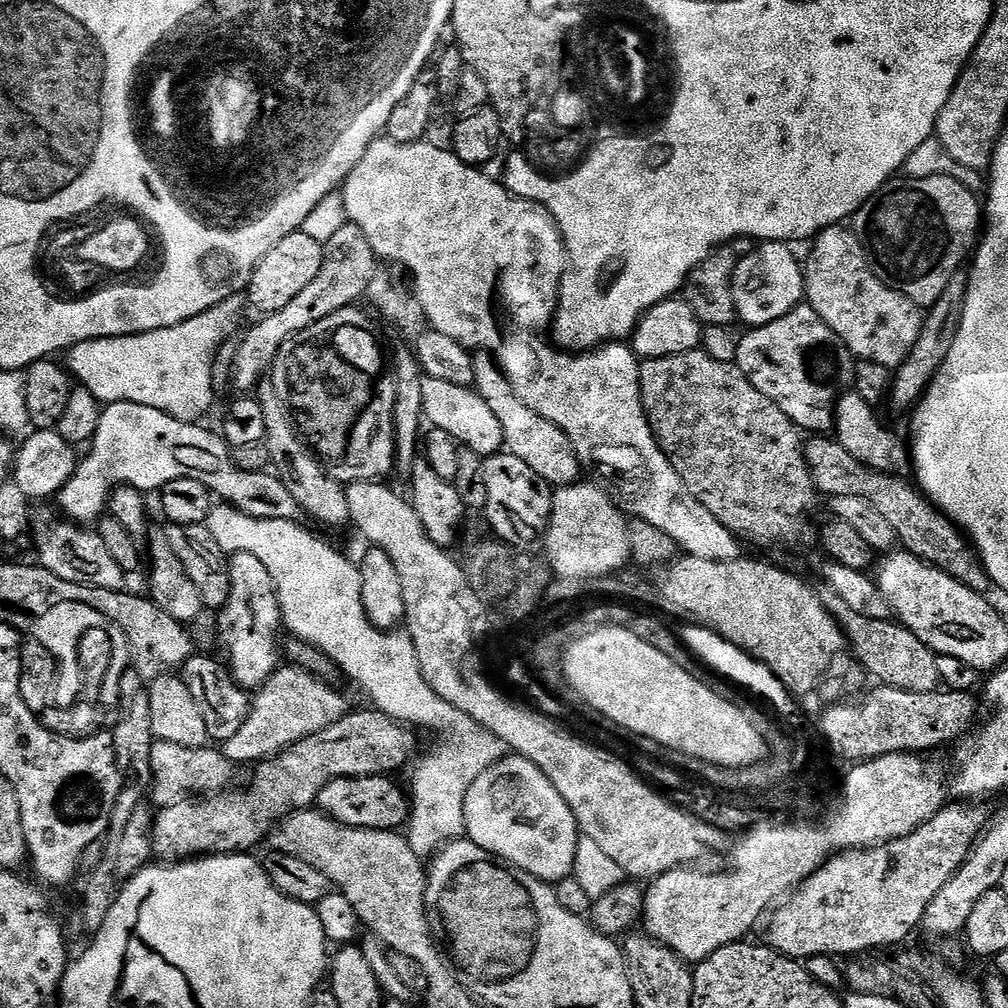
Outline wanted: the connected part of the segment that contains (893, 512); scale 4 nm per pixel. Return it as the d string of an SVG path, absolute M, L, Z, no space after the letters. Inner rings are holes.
M828 434L813 435L805 443L804 457L816 491L821 497L866 498L866 502L870 502L870 506L875 506L890 522L903 551L914 554L931 568L950 574L950 578L970 586L970 590L981 594L993 591L992 579L980 563L976 549L965 539L961 529L931 503L915 483L907 484L903 480L903 475L879 472L858 462L858 458L853 458L847 450L842 450L839 442Z

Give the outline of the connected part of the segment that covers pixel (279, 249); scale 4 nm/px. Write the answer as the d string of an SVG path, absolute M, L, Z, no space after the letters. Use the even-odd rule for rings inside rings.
M303 230L294 234L286 234L266 258L258 262L258 266L252 272L252 277L246 289L246 300L249 305L257 308L257 313L267 314L282 310L289 302L294 302L310 282L314 282L318 270L322 270L322 258L324 257L324 245L320 244L310 234Z

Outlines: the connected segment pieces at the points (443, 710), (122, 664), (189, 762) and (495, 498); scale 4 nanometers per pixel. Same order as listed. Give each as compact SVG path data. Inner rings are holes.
M223 502L217 503L212 509L206 521L207 528L214 536L214 540L218 542L225 554L233 552L245 552L246 554L254 554L254 558L259 558L262 566L266 566L266 570L270 570L270 578L274 578L274 586L278 594L278 602L280 603L280 615L282 624L285 629L292 631L291 635L297 640L305 640L307 644L313 644L318 650L322 650L331 660L336 663L337 669L341 673L344 672L352 680L357 680L360 683L360 688L373 700L375 711L385 712L392 720L398 720L405 726L411 726L413 729L421 730L425 728L428 732L433 732L436 735L436 741L428 748L428 753L424 757L421 755L415 761L416 769L412 772L412 788L410 784L410 815L406 825L406 835L410 842L410 850L414 850L414 854L418 854L421 858L431 857L438 852L446 844L452 843L454 840L459 840L466 832L466 794L470 794L470 786L474 786L474 782L478 782L478 778L492 764L497 764L499 760L503 760L509 755L510 749L504 745L502 738L498 738L494 734L490 734L490 730L486 730L478 722L474 722L474 718L470 718L470 714L462 714L462 710L458 710L458 706L450 706L450 702L446 702L446 698L438 698L438 694L434 694L434 690L430 686L430 682L426 682L426 678L422 674L422 670L418 666L418 654L414 650L414 642L412 637L404 630L385 630L376 628L368 621L366 610L362 606L362 578L360 577L360 569L355 563L352 564L340 552L335 552L330 545L324 540L319 540L314 533L308 528L303 528L300 522L296 520L263 520L262 518L254 518L250 514L240 512L231 504Z
M62 602L61 605L54 606L48 613L42 614L35 622L35 626L30 630L31 635L48 650L57 664L57 682L54 693L55 701L62 707L71 706L79 699L79 692L84 688L83 669L80 665L80 644L82 638L90 630L106 630L114 643L114 658L108 668L104 692L106 692L106 702L110 706L116 705L122 696L122 678L134 658L134 653L129 646L129 638L122 626L110 621L104 614L94 610L93 607L86 606L82 602Z
M156 740L150 750L150 800L160 808L169 808L189 794L220 794L233 787L237 769L232 761L225 758L223 751L216 746L191 748L178 746L178 742Z
M507 450L487 457L484 462L486 474L486 506L488 524L493 528L495 539L521 550L532 550L543 541L548 533L548 523L552 517L553 485L534 474L522 458L514 458Z

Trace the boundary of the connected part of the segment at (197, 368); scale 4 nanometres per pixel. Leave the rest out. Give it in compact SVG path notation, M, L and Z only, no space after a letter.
M237 294L178 326L150 330L137 336L111 336L82 342L78 345L78 353L85 370L92 372L90 387L94 398L104 406L119 400L150 406L187 424L203 421L203 416L212 408L208 371L212 368L214 354L243 308L246 308L245 297Z

